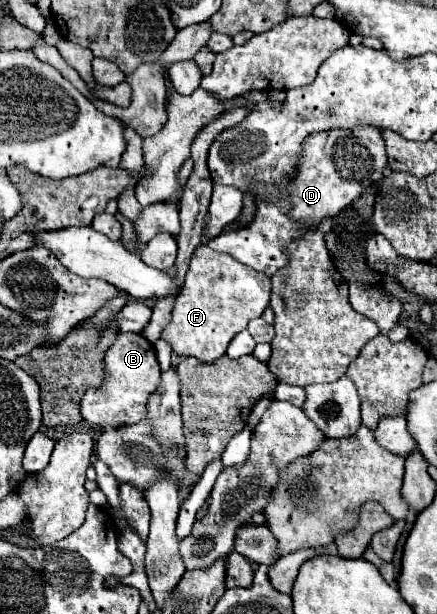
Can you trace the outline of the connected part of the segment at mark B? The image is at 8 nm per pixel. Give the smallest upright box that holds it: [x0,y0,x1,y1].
[81,333,161,427]

